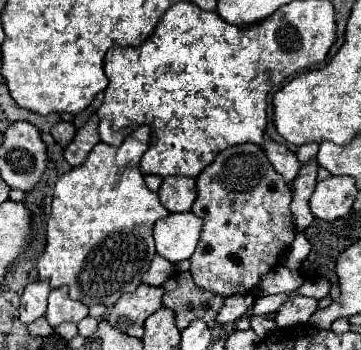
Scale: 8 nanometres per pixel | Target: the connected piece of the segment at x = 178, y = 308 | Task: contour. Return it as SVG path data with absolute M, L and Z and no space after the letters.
M176 272L164 282L162 304L176 316L178 330L184 330L192 320L202 318L206 324L216 324L216 314L224 298L194 284L190 272Z

